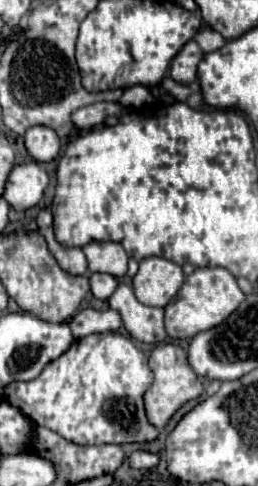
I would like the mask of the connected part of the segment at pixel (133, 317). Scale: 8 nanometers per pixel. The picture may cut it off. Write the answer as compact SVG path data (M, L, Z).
M121 283L107 299L107 303L111 309L121 313L123 325L131 333L131 337L145 343L167 341L167 333L163 327L163 309L139 303L131 285Z

